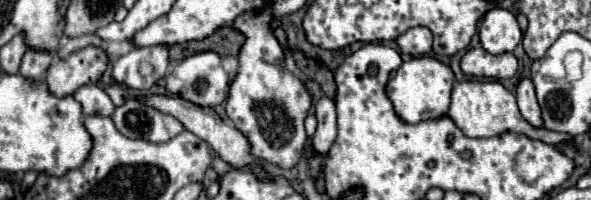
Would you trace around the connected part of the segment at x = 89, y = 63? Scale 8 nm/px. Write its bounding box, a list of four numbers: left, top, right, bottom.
[45,48,107,98]

